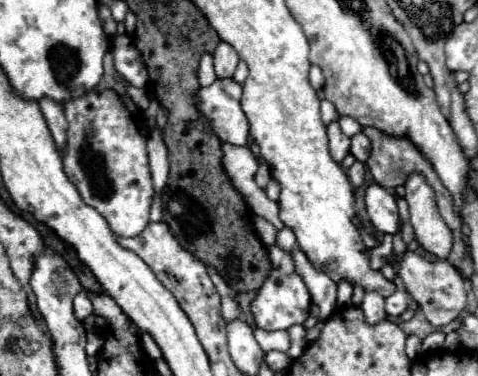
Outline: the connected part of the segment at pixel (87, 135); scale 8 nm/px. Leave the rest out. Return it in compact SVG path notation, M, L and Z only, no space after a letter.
M107 53L103 63L105 63L105 73L103 73L103 79L99 81L99 87L95 87L95 91L87 91L87 95L75 97L65 103L65 117L67 117L69 127L67 127L67 143L61 151L61 155L63 155L65 175L69 179L73 177L73 185L77 187L81 199L87 205L91 205L93 209L97 209L99 215L103 215L107 219L107 223L115 235L135 237L149 223L149 207L151 207L151 199L155 195L155 189L151 183L149 161L147 161L149 125L145 121L143 111L127 95L129 83L115 71L113 55Z

